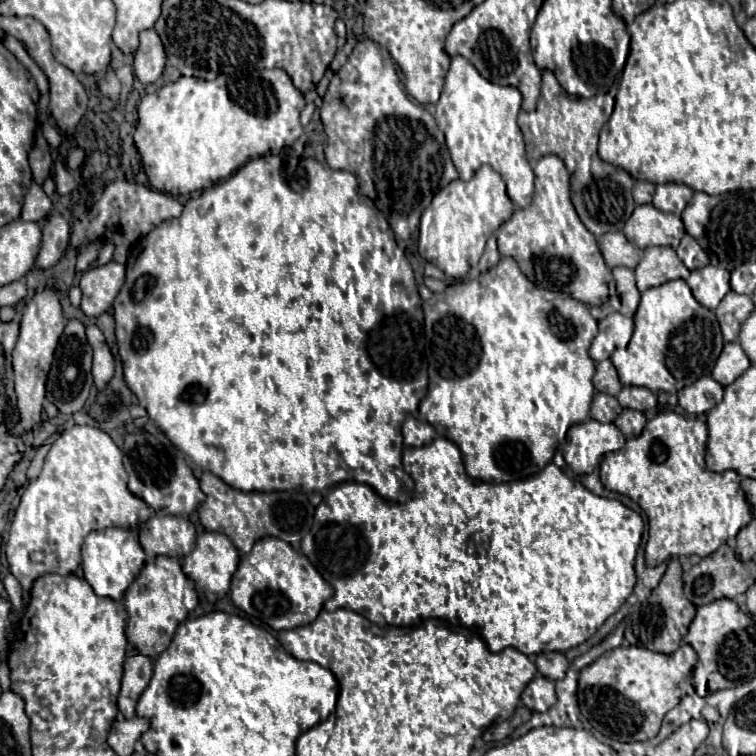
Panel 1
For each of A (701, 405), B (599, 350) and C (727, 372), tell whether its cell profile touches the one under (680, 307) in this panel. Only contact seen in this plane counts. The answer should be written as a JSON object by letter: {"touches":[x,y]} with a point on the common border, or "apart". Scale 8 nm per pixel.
{"A":{"touches":[693,382]},"B":{"touches":[629,340]},"C":{"touches":[717,359]}}

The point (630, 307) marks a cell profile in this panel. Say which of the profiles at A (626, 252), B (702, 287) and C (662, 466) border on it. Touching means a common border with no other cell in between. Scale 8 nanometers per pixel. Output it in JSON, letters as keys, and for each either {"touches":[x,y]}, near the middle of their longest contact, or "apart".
{"A":{"touches":[622,265]},"B":"apart","C":"apart"}

